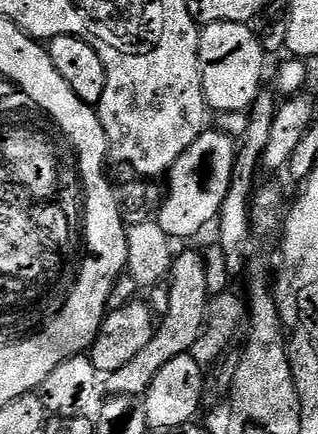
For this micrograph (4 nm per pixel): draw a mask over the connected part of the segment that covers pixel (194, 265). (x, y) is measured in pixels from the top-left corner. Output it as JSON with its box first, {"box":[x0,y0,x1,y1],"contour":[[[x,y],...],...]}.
{"box":[107,250,210,396],"contour":[[[184,250],[175,255],[172,260],[170,277],[167,279],[167,286],[170,294],[170,308],[158,322],[152,331],[150,344],[134,356],[122,368],[118,368],[114,373],[107,375],[109,395],[113,394],[134,394],[143,396],[150,388],[154,376],[158,376],[160,369],[174,356],[182,356],[189,353],[195,341],[205,330],[209,318],[210,295],[206,286],[206,268],[204,267],[205,255],[199,250]]]}

